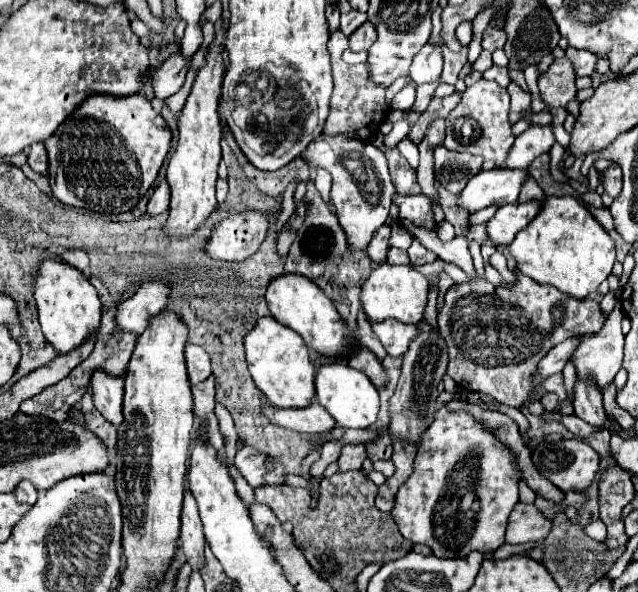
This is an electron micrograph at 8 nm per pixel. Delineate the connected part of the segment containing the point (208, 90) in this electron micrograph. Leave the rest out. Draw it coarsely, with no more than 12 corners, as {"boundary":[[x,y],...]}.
{"boundary":[[225,31],[177,117],[165,231],[191,235],[213,213],[221,161]]}

